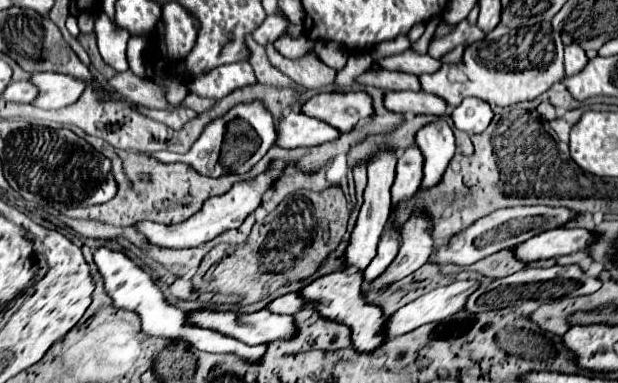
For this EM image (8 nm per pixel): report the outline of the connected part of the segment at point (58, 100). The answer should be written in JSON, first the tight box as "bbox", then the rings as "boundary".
{"bbox":[30,73,84,109],"boundary":[[[38,73],[30,77],[30,83],[38,89],[32,105],[40,109],[60,109],[72,105],[84,91],[84,83],[80,79],[62,73]]]}

